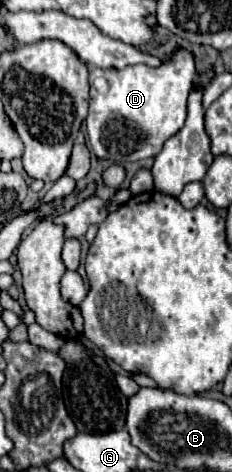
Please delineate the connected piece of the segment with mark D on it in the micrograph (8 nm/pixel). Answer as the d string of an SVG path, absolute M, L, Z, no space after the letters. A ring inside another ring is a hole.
M183 48L159 68L145 64L125 66L121 70L93 68L89 76L89 116L85 126L95 156L115 164L153 158L163 142L185 124L187 98L195 76L193 54Z

